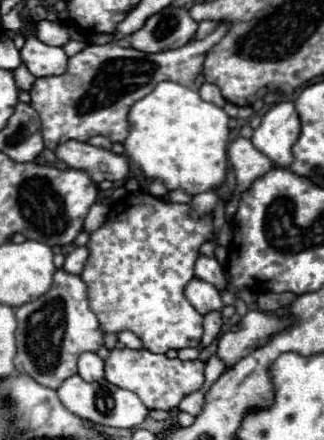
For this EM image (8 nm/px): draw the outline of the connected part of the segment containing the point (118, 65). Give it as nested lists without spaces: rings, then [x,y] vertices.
[[[221,22],[203,40],[193,40],[185,44],[185,48],[165,50],[157,54],[121,48],[117,42],[105,46],[91,44],[69,58],[65,74],[37,78],[31,88],[31,106],[41,116],[41,132],[45,146],[55,150],[61,142],[87,142],[95,134],[101,134],[111,142],[123,144],[129,134],[129,108],[143,96],[151,94],[153,88],[163,80],[171,80],[191,88],[195,78],[203,70],[205,54],[227,34],[229,26],[229,22]]]

